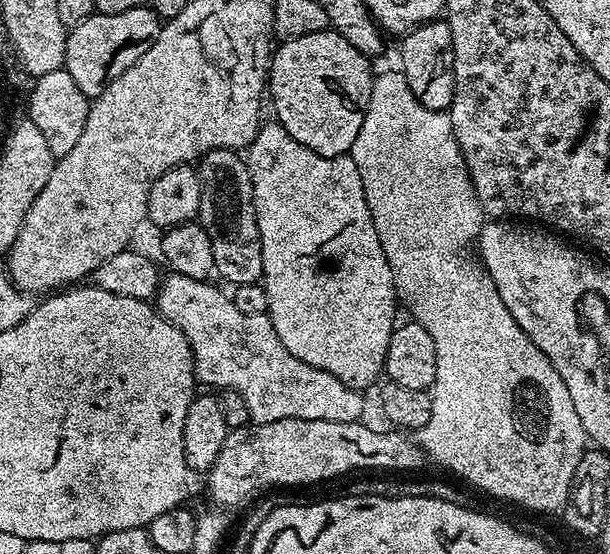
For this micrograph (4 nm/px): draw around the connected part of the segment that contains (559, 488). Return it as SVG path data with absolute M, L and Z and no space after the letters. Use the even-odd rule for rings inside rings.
M400 70L393 72L378 71L373 78L371 86L371 102L367 106L367 114L363 118L363 126L359 126L359 138L355 138L353 143L352 158L355 166L359 170L359 178L363 178L363 194L367 198L367 210L371 210L371 222L375 222L375 234L379 234L379 246L383 246L383 254L387 254L387 262L393 271L393 285L397 288L397 295L409 307L412 319L419 326L423 326L423 330L427 330L427 334L431 334L431 342L435 342L435 382L431 389L433 401L431 402L431 422L427 422L425 429L416 433L415 439L421 445L426 457L430 461L438 460L443 467L449 472L454 472L457 476L462 476L469 484L474 484L477 488L482 488L485 492L490 492L493 496L498 496L501 500L510 500L513 504L522 504L525 508L534 508L534 513L553 512L564 509L565 504L569 500L569 491L571 490L571 482L575 478L575 466L579 466L579 458L583 458L583 454L587 450L587 437L583 430L583 422L579 422L579 414L575 414L575 402L571 402L571 393L567 391L567 386L563 382L563 378L559 378L559 370L555 370L555 366L551 366L551 362L547 358L547 354L543 354L543 350L539 350L539 346L535 346L535 342L531 342L531 338L527 338L527 334L523 334L523 330L519 326L519 322L515 322L515 318L511 318L511 310L507 310L507 306L503 306L503 298L499 298L499 290L495 290L495 282L491 282L491 278L485 273L484 267L476 259L469 257L469 248L474 247L477 235L481 233L483 223L483 213L481 211L481 203L473 189L473 183L469 177L467 166L463 162L463 154L459 150L459 146L455 142L455 134L453 127L449 121L448 112L436 112L435 110L427 110L427 106L423 106L423 102L419 102L419 98L415 98L415 94L411 94L411 86L407 86L407 78Z

